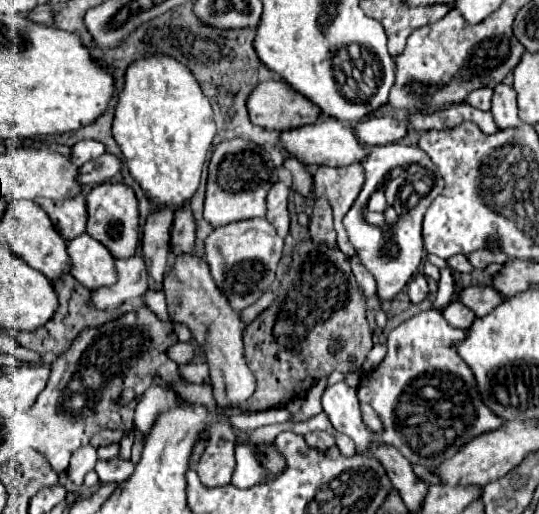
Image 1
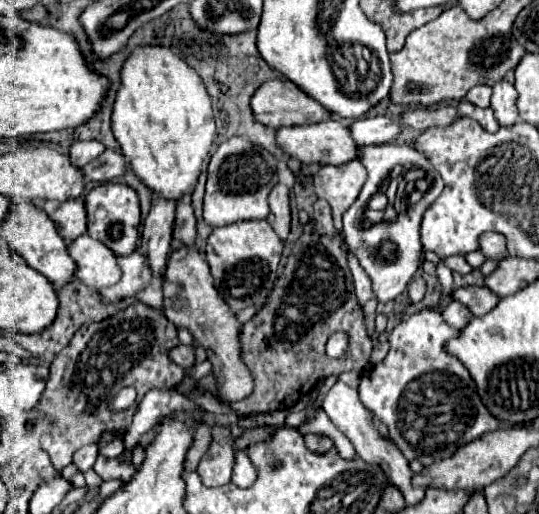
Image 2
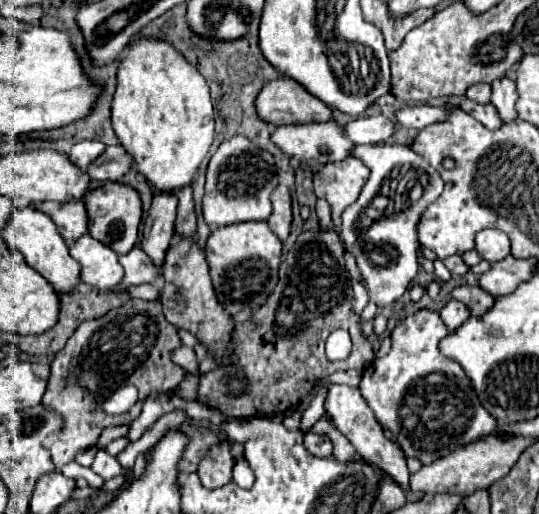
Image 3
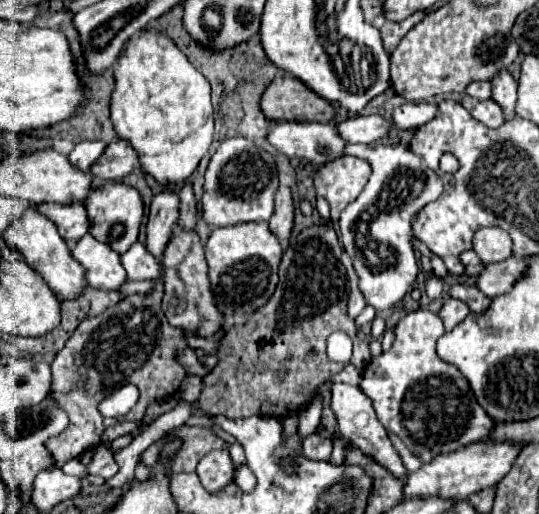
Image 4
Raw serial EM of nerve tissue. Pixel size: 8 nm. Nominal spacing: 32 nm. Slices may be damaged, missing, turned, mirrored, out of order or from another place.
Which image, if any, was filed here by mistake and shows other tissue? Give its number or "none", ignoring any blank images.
none

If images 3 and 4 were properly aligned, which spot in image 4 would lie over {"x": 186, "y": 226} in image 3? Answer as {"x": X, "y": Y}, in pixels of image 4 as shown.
{"x": 186, "y": 226}

